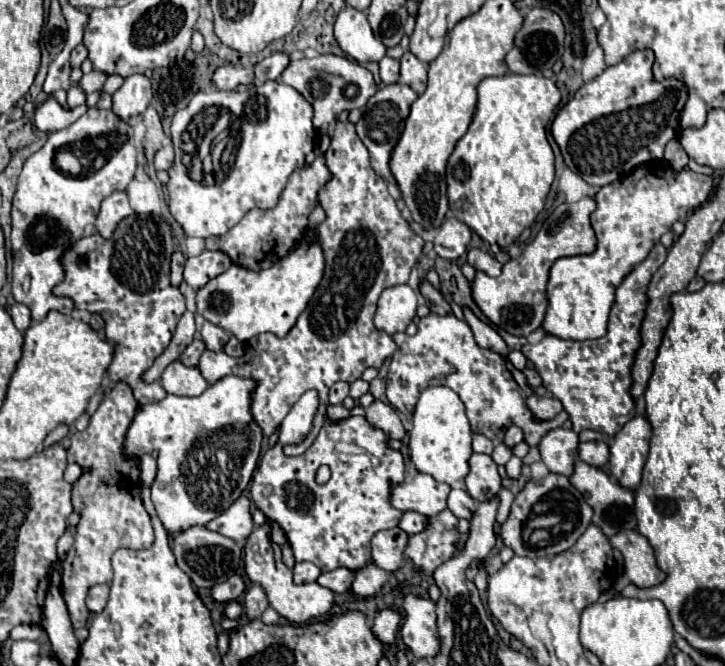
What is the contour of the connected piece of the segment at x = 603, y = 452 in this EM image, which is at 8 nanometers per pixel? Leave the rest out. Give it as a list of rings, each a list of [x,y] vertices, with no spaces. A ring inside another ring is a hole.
[[[590,441],[590,443],[580,443],[578,451],[580,459],[592,467],[604,467],[610,457],[610,449],[602,441]]]

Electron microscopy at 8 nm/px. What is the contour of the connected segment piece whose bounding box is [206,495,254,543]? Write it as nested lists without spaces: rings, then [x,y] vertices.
[[[244,495],[238,497],[224,513],[220,513],[216,519],[212,519],[212,523],[208,523],[206,527],[210,531],[222,533],[222,535],[234,539],[236,543],[244,543],[254,529],[248,497],[244,497]]]

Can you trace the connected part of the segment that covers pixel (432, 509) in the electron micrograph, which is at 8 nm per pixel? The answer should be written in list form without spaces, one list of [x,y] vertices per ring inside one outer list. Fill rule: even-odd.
[[[418,473],[412,481],[400,483],[392,489],[392,505],[400,511],[416,511],[434,517],[446,509],[450,485],[436,481],[432,475]]]

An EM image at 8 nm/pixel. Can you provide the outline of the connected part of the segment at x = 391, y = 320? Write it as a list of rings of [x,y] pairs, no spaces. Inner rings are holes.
[[[394,285],[382,291],[378,299],[378,309],[374,315],[374,325],[378,331],[394,335],[404,331],[412,317],[416,315],[418,297],[408,285]]]

